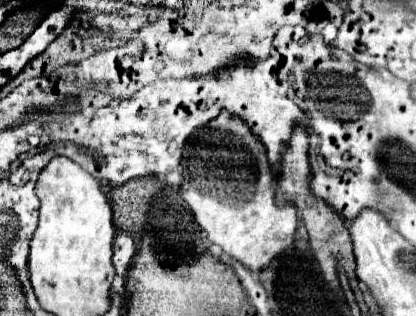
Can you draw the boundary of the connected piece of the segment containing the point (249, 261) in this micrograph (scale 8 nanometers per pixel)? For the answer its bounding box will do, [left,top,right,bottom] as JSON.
[181,110,297,274]

